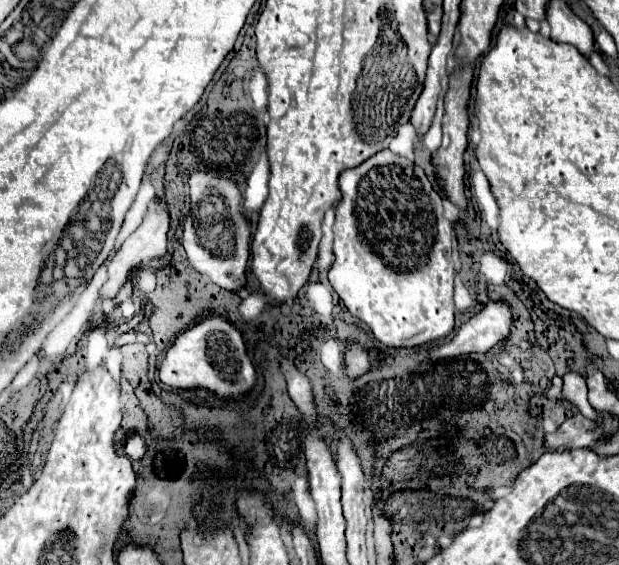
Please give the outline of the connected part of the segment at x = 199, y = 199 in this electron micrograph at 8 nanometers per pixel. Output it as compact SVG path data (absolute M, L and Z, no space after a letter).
M193 171L189 175L189 211L183 227L183 247L191 267L219 287L237 291L245 285L249 235L251 231L241 213L241 191L237 185L231 179L221 179L207 171Z

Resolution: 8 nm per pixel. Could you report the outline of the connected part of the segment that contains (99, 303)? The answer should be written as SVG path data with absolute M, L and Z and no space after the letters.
M153 197L151 203L149 203L149 207L147 207L147 213L145 213L145 217L143 217L143 223L141 223L141 225L137 227L137 231L133 231L131 237L121 245L121 249L117 251L115 259L113 259L113 261L109 263L109 267L107 267L107 271L109 271L109 273L107 273L107 281L103 283L103 287L101 287L101 291L99 291L99 297L97 297L97 301L95 301L95 307L93 307L91 315L89 315L89 321L87 321L89 327L99 325L99 323L105 323L105 321L109 319L109 313L103 311L105 303L109 303L109 301L113 301L113 299L117 297L117 293L121 291L121 287L125 285L125 281L129 281L129 277L131 277L135 271L139 271L139 269L143 269L143 267L149 267L151 261L161 259L161 257L167 255L167 233L169 233L169 227L171 227L171 217L169 217L169 209L167 209L165 199L163 199L163 197Z

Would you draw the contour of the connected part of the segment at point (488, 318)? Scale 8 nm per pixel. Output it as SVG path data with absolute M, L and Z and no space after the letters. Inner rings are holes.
M505 299L489 301L477 315L473 315L467 323L459 327L455 337L429 351L429 361L471 355L471 353L487 353L501 341L505 341L513 327L513 309Z

